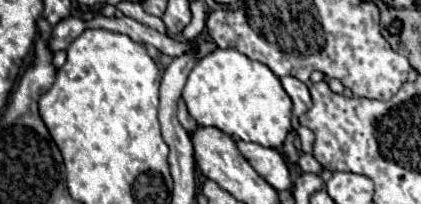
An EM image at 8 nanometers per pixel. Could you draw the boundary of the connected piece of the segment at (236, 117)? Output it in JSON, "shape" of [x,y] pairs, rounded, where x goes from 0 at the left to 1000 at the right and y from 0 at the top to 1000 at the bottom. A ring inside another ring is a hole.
{"shape":[[[513,230],[485,270],[447,368],[432,446],[451,574],[475,623],[518,623],[556,691],[599,691],[622,721],[665,721],[689,642],[694,495],[660,377],[622,309],[589,289],[561,240]]]}

